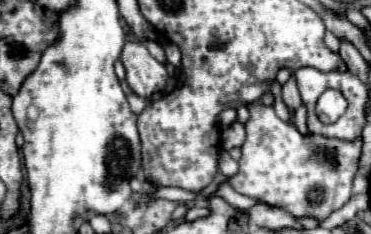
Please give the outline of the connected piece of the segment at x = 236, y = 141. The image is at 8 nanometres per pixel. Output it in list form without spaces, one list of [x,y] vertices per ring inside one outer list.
[[[234,122],[234,124],[230,124],[230,126],[222,132],[222,148],[224,148],[224,150],[230,150],[230,148],[234,148],[234,146],[242,146],[242,144],[244,144],[244,138],[246,138],[244,124]]]

